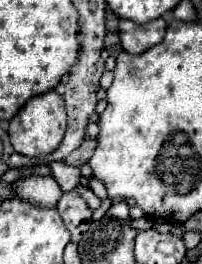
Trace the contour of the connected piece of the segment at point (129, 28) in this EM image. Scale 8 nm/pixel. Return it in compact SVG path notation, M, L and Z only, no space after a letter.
M163 18L151 20L147 24L135 24L131 20L121 20L121 24L119 24L121 46L131 54L145 52L147 48L151 48L163 40L165 28L167 28L167 24Z

